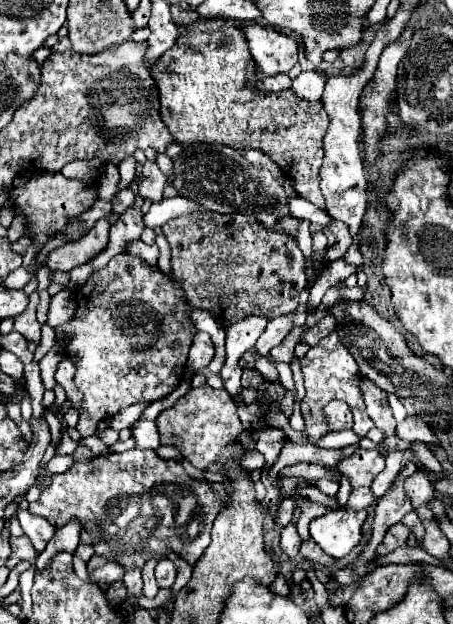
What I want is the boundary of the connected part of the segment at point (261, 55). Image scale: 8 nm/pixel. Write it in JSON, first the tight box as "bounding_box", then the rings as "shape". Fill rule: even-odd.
{"bounding_box":[240,23,300,73],"shape":[[[242,23],[240,29],[250,45],[250,55],[262,73],[288,73],[298,61],[300,45],[296,39],[258,23]]]}

